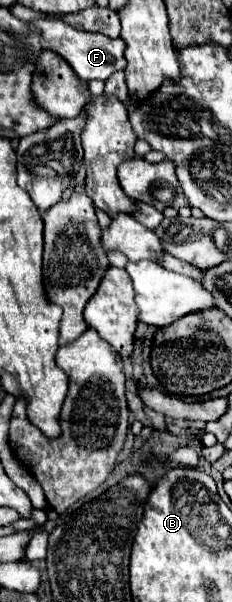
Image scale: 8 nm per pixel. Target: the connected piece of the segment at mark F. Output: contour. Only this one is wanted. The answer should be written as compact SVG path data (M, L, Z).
M37 20L33 22L37 28L41 28L41 44L43 48L49 48L53 52L57 52L59 56L63 56L69 66L75 70L75 74L89 82L89 80L107 80L115 70L123 70L125 68L125 60L123 60L123 52L125 52L125 42L121 38L107 38L105 34L93 34L93 32L81 32L75 30L71 26L67 26L65 22L59 20Z

